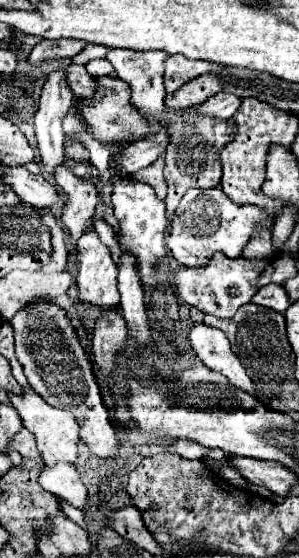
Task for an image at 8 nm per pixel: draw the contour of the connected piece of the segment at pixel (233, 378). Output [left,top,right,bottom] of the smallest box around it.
[189,324,261,400]

